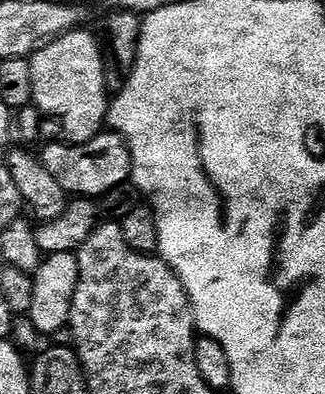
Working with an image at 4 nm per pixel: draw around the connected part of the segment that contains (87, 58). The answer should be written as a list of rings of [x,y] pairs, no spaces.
[[[87,27],[70,29],[31,54],[29,60],[33,71],[34,108],[42,116],[44,113],[47,117],[56,117],[67,136],[64,138],[72,145],[96,137],[109,117],[109,94],[98,36]]]

